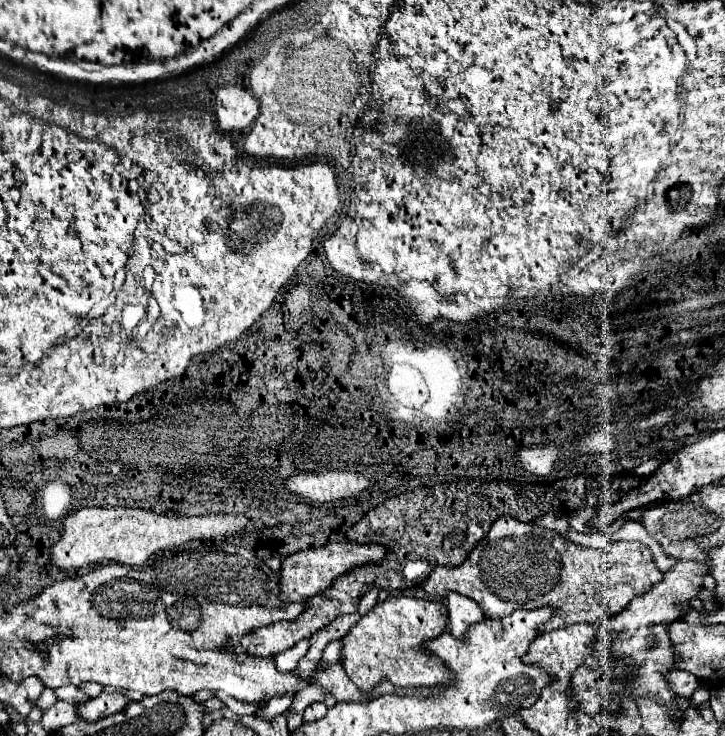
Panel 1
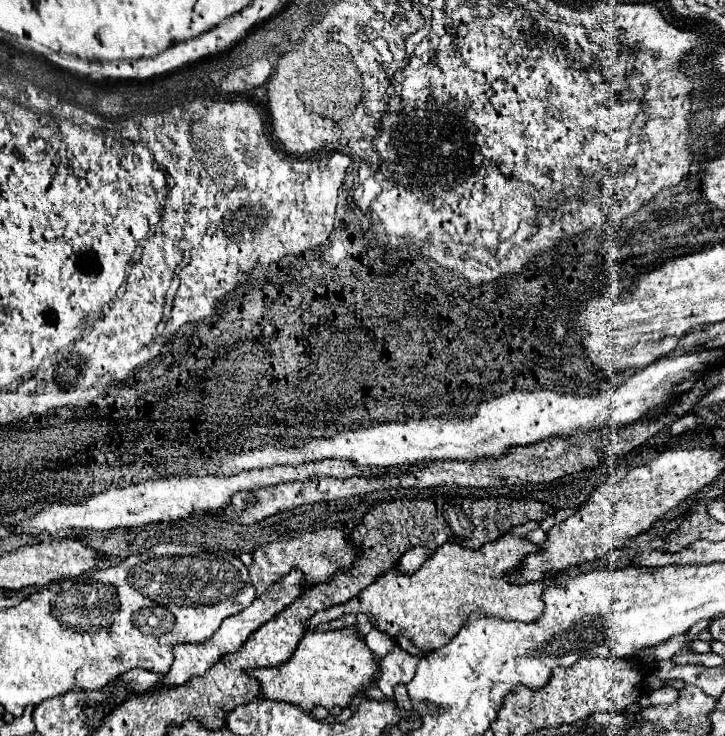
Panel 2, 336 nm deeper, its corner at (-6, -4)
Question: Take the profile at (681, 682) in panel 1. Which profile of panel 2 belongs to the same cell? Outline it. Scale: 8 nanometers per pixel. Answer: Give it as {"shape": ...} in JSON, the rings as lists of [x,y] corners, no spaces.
{"shape":[[[661,687],[661,689],[655,689],[655,691],[649,691],[649,693],[643,693],[639,695],[637,699],[637,705],[639,707],[651,707],[651,705],[671,705],[677,701],[677,689],[675,687]]]}

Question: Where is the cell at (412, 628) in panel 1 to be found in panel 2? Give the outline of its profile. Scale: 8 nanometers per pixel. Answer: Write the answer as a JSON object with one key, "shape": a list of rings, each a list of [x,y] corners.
{"shape":[[[339,629],[327,633],[307,631],[287,663],[271,669],[249,669],[247,675],[257,679],[261,693],[259,699],[285,701],[311,713],[317,705],[325,707],[327,711],[331,711],[335,705],[347,707],[355,691],[371,685],[371,677],[377,669],[379,665],[365,641],[355,637],[355,629]]]}

